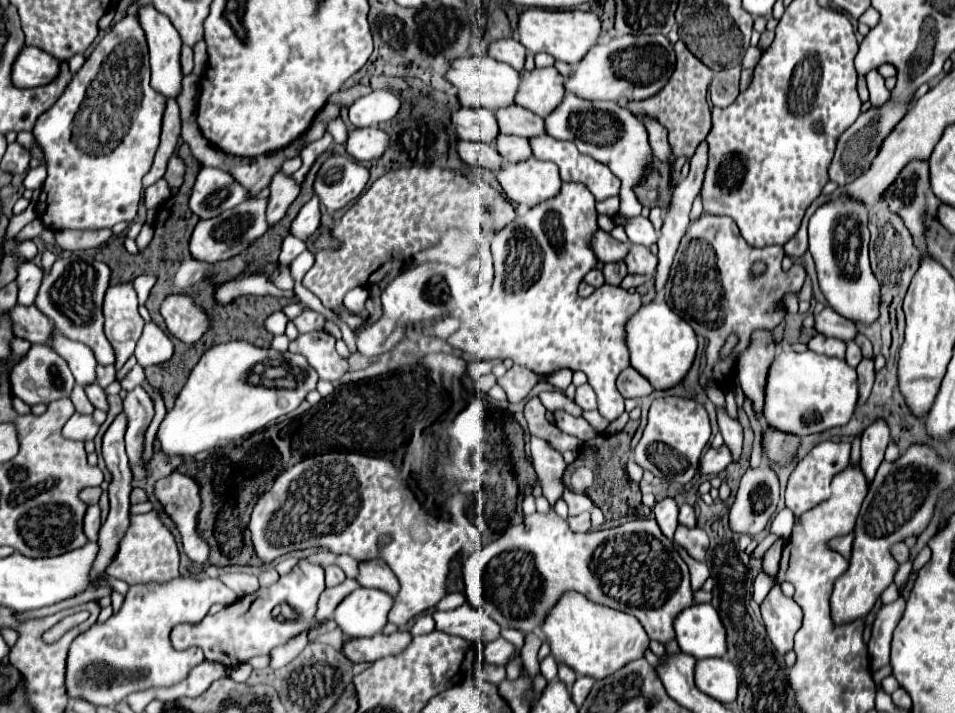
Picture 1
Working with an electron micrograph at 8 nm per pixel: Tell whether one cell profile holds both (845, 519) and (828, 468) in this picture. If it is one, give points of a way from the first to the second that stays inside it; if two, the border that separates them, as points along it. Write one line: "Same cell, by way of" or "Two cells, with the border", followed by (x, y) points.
Two cells, with the border (797, 519), (803, 513), (810, 511), (813, 507), (818, 507), (823, 501), (826, 501), (831, 496), (831, 483), (835, 475), (838, 475), (851, 465)

